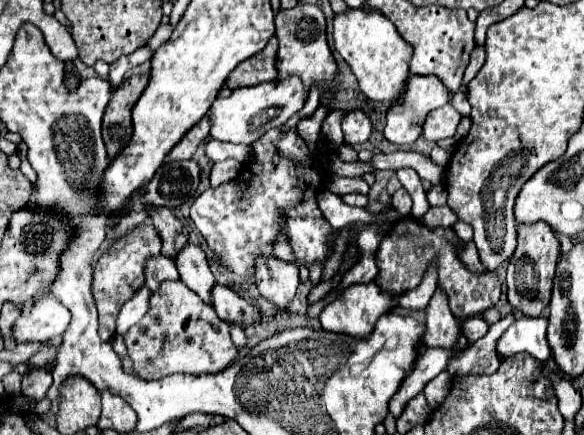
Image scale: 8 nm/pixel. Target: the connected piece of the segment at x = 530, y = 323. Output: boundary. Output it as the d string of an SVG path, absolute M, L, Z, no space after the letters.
M544 317L516 319L496 343L498 357L528 353L534 359L546 363L550 359L550 347L546 341L546 327L548 327L548 321Z

